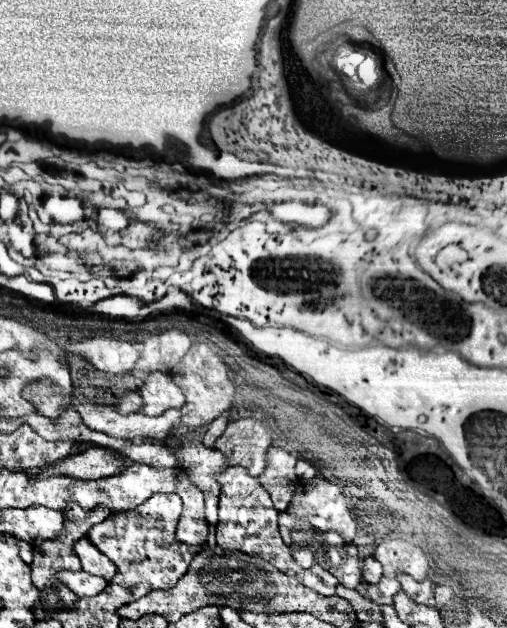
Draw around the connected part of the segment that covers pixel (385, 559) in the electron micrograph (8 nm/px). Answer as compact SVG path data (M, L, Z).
M404 540L382 542L376 548L374 558L384 566L384 576L390 578L394 578L398 572L406 572L414 580L424 580L430 570L430 562L422 552L422 548L412 546Z

